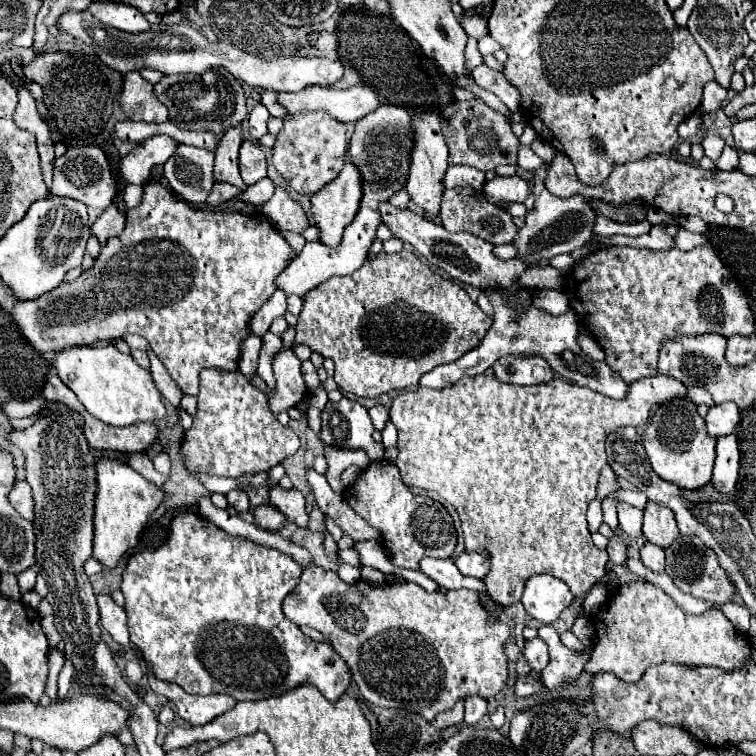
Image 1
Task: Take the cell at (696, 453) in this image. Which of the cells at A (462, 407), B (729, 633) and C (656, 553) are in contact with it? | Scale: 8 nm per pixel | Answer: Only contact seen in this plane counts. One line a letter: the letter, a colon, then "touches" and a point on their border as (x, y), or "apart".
A: touches (673, 399)
B: apart
C: apart

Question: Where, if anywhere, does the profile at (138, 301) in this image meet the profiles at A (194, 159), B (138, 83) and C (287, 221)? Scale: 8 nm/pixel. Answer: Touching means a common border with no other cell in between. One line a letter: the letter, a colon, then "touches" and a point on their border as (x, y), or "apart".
A: touches (182, 198)
B: apart
C: touches (271, 224)

